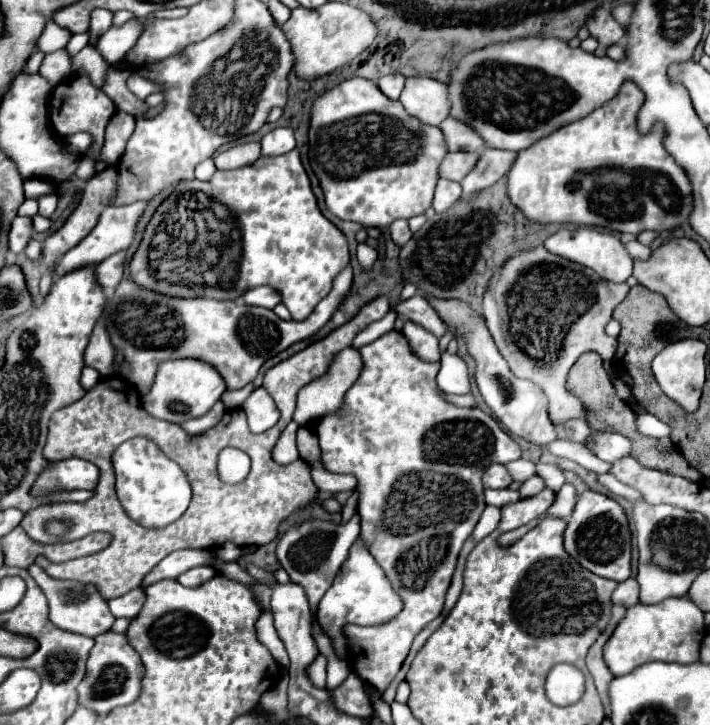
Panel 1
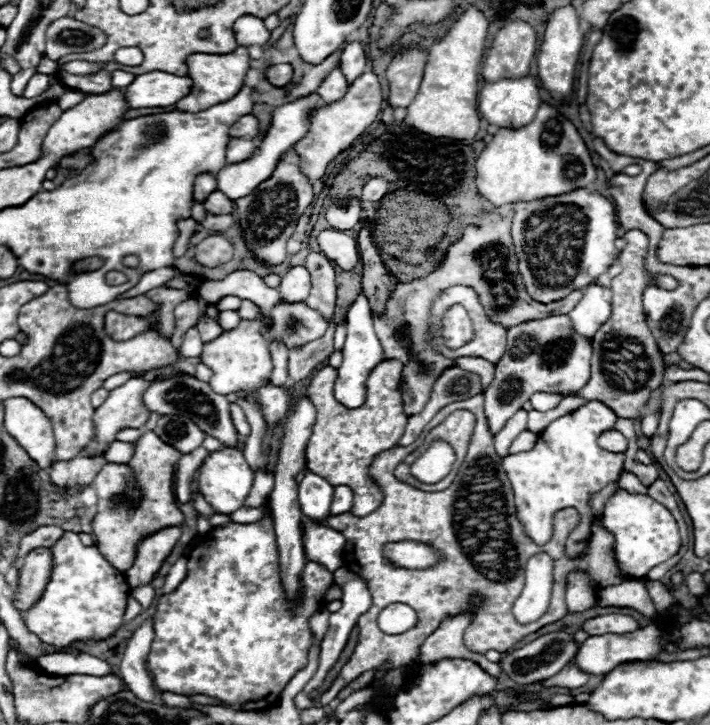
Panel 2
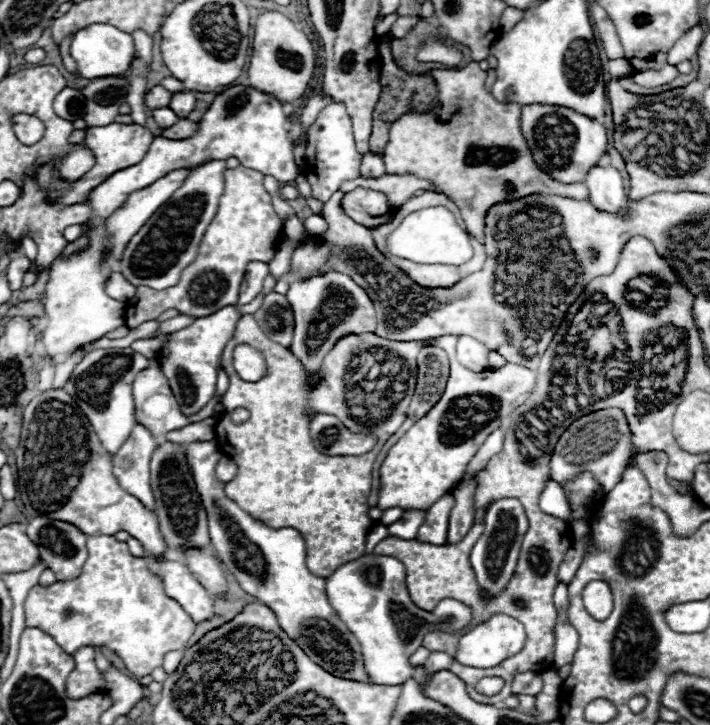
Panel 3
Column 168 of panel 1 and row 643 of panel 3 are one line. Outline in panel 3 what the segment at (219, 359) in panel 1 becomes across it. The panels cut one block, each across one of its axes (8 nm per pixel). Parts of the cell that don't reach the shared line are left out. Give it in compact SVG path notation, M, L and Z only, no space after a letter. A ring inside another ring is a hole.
M192 442L186 446L186 456L190 470L198 488L204 508L208 512L208 530L210 540L224 562L226 570L234 574L244 592L258 598L268 608L274 608L280 628L326 672L346 678L372 682L364 670L360 644L346 624L338 618L334 608L326 598L324 580L314 576L304 564L304 538L294 528L272 530L262 522L250 518L224 494L224 484L216 480L214 468L222 458L218 442Z

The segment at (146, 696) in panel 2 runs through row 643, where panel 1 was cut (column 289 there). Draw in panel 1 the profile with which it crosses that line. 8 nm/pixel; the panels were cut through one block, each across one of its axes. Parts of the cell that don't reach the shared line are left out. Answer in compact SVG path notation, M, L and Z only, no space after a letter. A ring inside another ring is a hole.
M276 128L262 138L262 156L280 156L294 150L296 140L290 128Z

